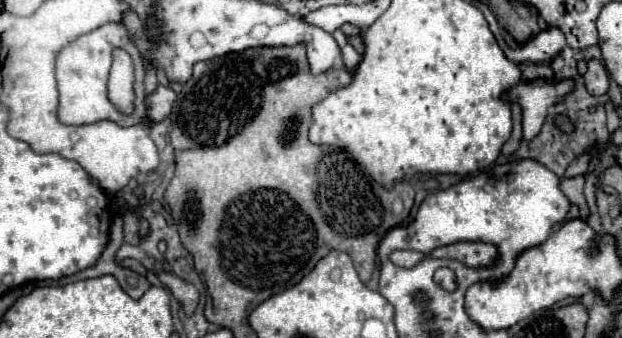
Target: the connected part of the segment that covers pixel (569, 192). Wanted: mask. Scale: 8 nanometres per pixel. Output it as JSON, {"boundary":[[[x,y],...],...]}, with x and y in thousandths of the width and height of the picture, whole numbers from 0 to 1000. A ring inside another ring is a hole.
{"boundary":[[[937,521],[908,527],[908,533],[902,533],[902,562],[912,580],[912,592],[931,615],[931,639],[944,645],[947,639],[947,615],[944,615],[941,580],[937,580],[937,544],[941,544]]]}

